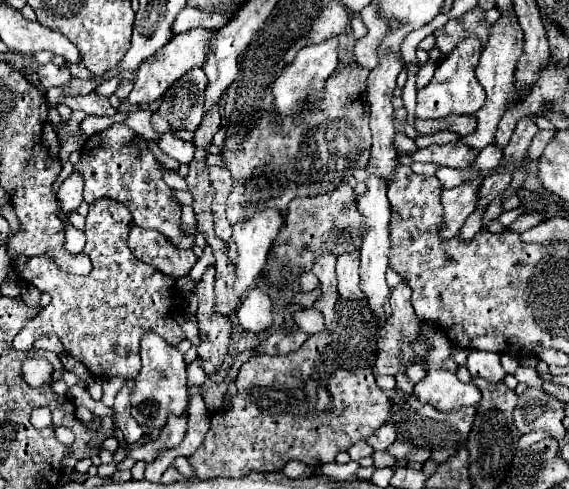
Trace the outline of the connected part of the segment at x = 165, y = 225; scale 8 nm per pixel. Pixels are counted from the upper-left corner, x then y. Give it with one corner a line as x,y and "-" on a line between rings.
115,123
109,129
89,137
81,149
81,159
73,169
83,175
85,203
93,205
97,199
119,201
131,211
137,227
163,233
177,249
191,249
195,245
193,237
181,233
181,203
163,181
161,165
151,153
147,139
127,125

